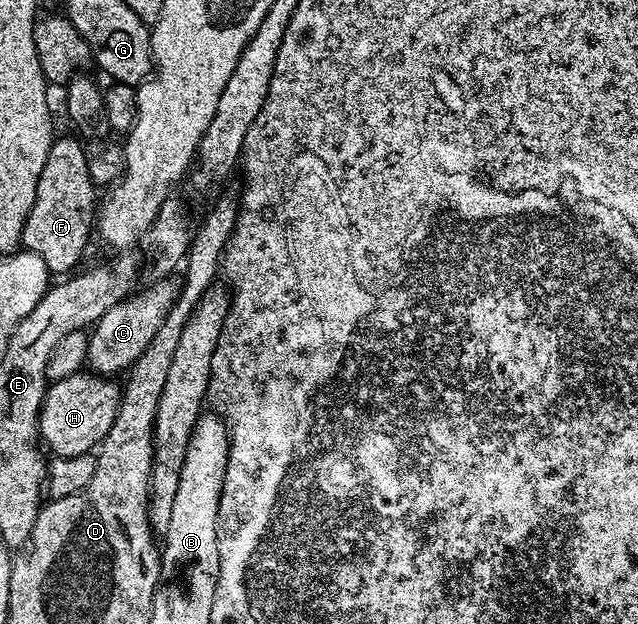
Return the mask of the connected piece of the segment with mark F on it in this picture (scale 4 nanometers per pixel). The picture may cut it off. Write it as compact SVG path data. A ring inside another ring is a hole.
M74 135L59 136L54 140L48 151L48 163L44 163L44 171L40 171L36 203L32 203L32 211L22 232L22 245L40 255L54 275L66 275L79 268L78 260L85 255L90 233L92 237L96 229L99 190L90 177L88 153L82 150L82 146L83 142Z

